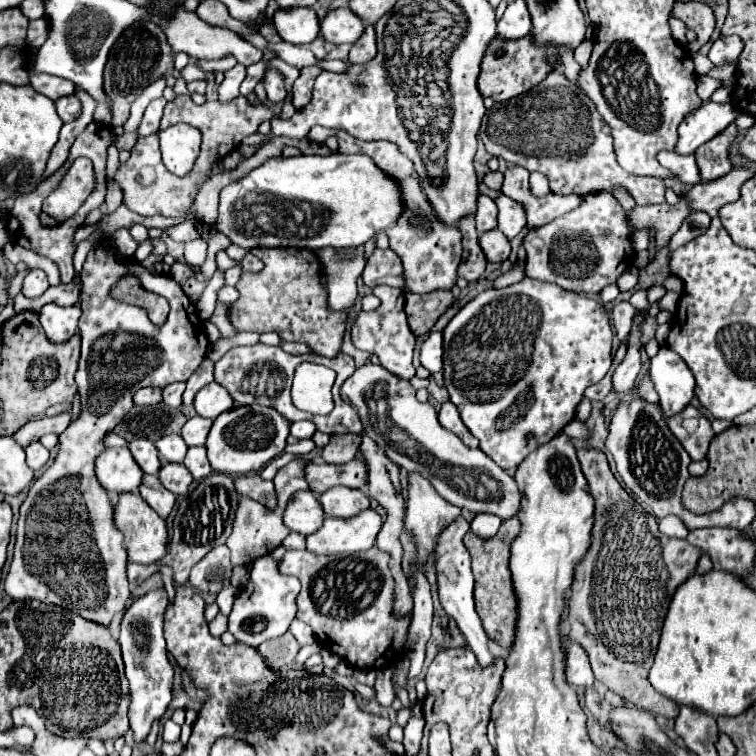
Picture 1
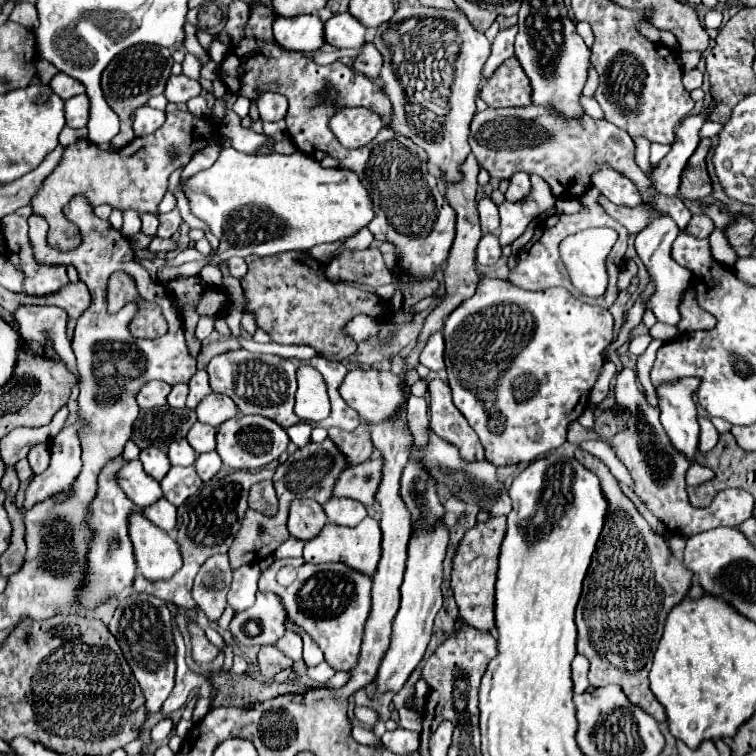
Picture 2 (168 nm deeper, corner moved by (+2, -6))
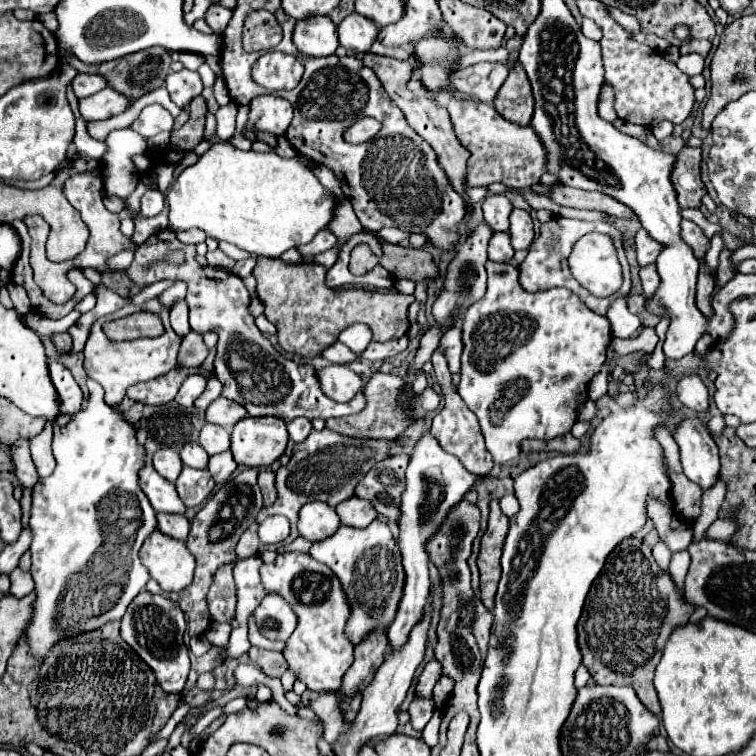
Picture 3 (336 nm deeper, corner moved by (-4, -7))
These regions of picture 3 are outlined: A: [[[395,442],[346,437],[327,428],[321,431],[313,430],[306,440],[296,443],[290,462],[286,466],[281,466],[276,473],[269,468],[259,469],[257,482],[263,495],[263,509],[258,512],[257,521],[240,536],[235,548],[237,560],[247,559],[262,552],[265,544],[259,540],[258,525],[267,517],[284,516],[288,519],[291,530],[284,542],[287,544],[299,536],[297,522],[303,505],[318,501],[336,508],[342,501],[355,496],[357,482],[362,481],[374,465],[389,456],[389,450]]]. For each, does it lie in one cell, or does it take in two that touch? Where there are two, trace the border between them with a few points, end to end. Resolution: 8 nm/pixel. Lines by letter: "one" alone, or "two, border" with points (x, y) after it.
A: two, border (275, 473), (275, 501), (272, 504), (263, 506)

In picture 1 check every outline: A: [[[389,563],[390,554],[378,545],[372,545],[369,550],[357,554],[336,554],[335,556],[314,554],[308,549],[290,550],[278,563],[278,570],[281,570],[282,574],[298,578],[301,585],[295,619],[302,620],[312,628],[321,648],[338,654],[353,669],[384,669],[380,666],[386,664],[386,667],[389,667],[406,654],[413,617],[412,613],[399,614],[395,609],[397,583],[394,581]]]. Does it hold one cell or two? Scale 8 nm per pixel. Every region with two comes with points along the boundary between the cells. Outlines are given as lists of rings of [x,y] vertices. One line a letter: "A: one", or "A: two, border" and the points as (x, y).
A: one

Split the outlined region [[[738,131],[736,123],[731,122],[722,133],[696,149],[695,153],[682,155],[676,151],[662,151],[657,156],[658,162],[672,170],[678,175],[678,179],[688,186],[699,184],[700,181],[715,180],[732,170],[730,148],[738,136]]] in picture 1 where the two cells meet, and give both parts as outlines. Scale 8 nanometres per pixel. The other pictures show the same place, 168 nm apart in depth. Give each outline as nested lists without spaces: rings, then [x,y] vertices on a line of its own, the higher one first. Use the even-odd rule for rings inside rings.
[[[731,122],[716,138],[696,149],[695,158],[701,170],[701,181],[715,180],[732,170],[730,148],[738,136],[738,131],[736,123]]]
[[[662,151],[657,156],[658,162],[678,175],[678,179],[688,186],[694,186],[701,181],[701,170],[696,163],[695,153],[677,154],[677,152]]]

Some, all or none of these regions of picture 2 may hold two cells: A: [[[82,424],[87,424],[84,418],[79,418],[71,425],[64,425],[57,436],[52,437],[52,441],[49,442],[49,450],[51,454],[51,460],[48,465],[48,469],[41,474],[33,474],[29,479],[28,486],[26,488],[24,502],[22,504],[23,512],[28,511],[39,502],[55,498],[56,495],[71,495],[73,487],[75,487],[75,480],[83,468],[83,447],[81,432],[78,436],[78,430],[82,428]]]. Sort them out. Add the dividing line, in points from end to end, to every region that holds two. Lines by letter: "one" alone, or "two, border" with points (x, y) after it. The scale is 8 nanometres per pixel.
A: one

